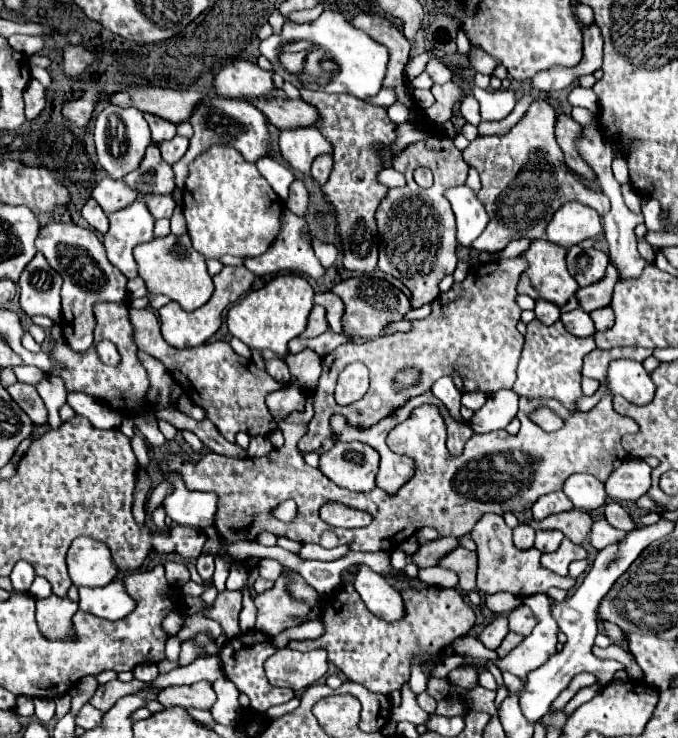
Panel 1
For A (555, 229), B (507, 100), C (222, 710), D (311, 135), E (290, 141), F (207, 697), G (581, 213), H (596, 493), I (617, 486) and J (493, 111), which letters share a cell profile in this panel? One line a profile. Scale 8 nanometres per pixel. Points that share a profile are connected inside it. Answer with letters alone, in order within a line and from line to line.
A G
B J
C
D E
F
H
I

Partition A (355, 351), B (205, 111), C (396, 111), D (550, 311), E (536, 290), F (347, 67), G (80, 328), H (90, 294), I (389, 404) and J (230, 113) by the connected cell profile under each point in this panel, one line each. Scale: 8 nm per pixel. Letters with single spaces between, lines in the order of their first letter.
A I
B J
C
D
E
F
G H

